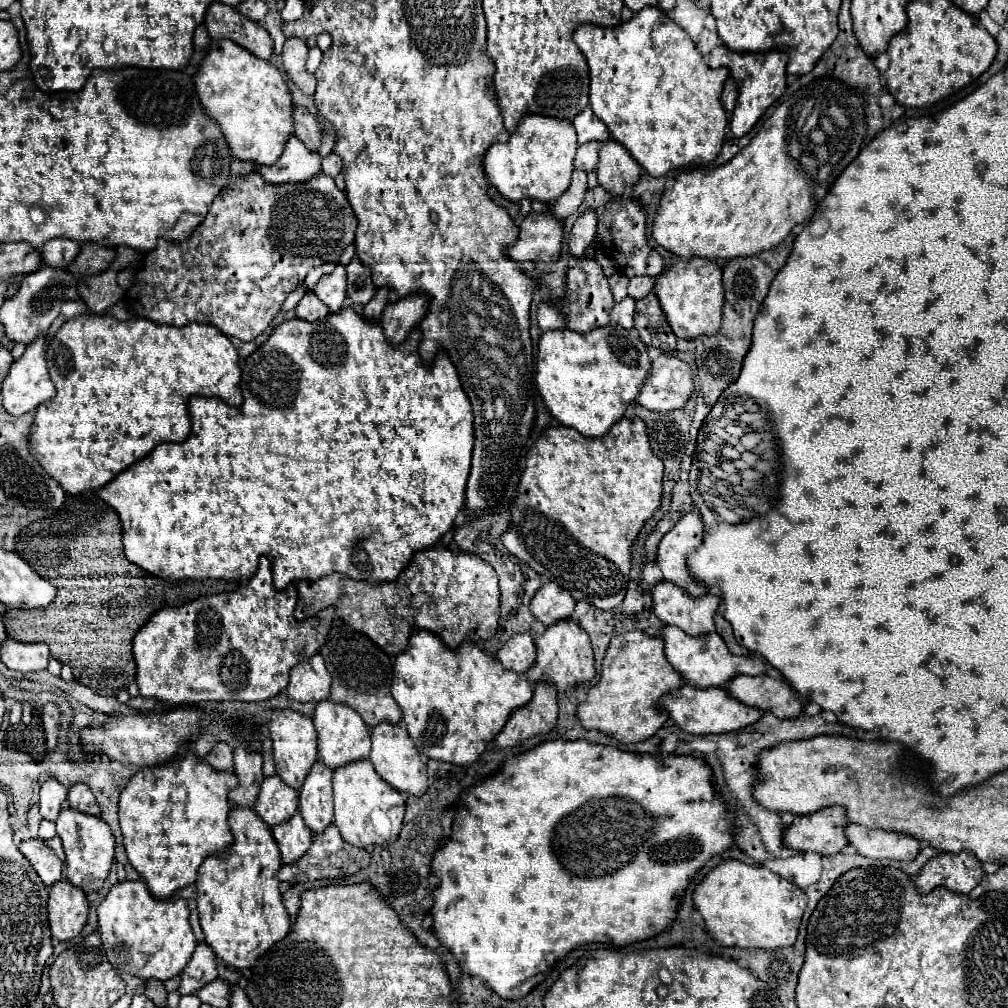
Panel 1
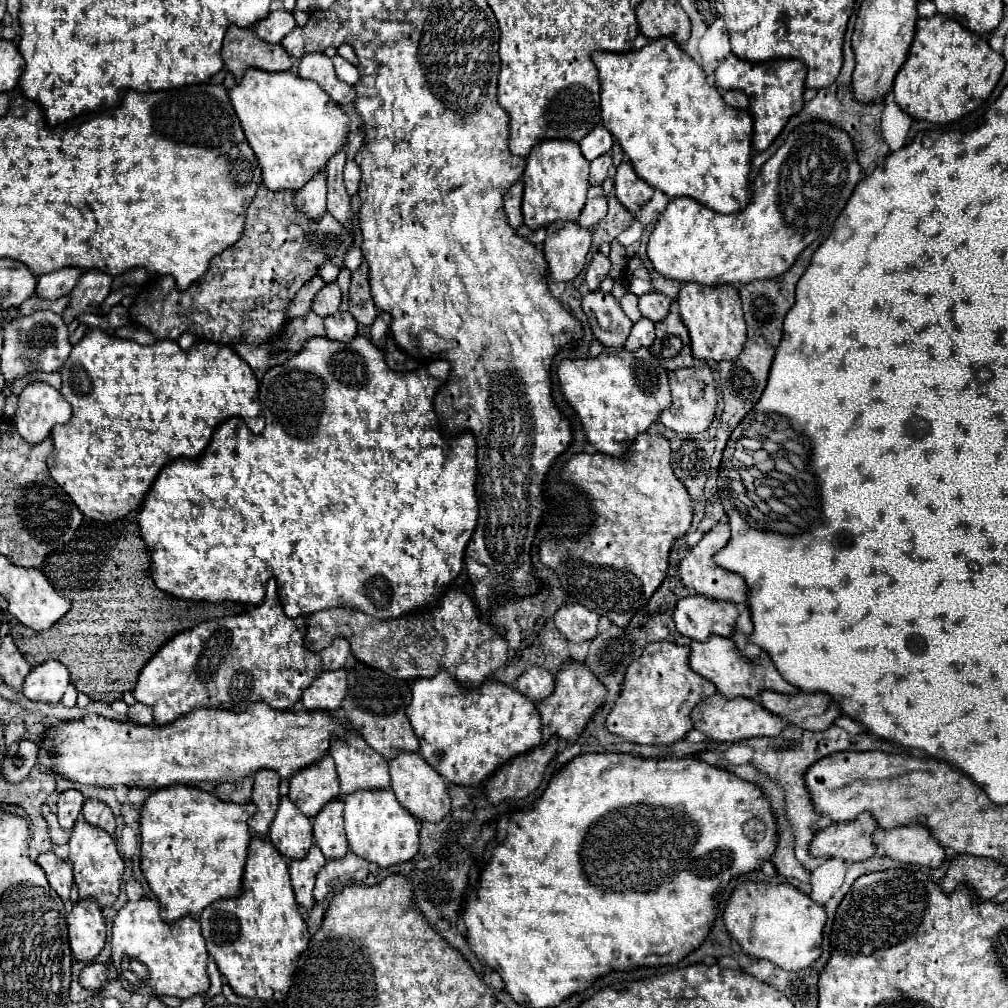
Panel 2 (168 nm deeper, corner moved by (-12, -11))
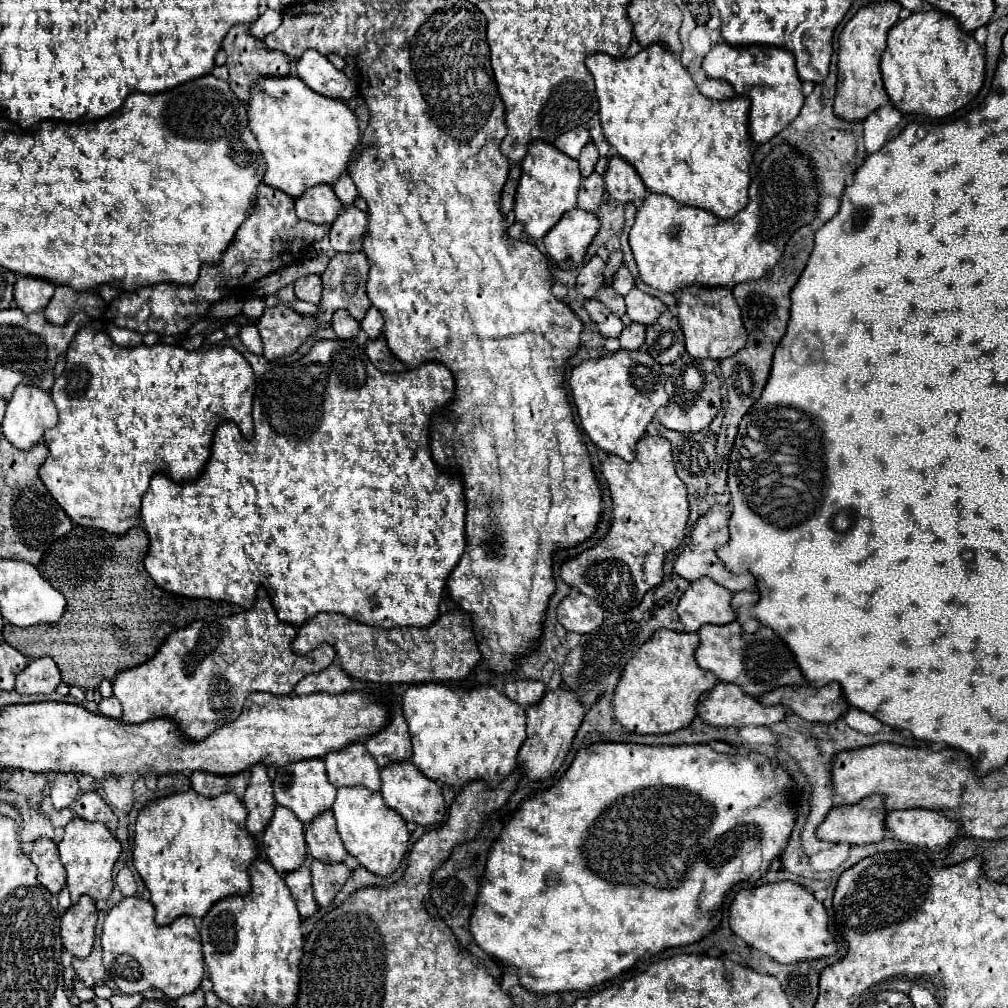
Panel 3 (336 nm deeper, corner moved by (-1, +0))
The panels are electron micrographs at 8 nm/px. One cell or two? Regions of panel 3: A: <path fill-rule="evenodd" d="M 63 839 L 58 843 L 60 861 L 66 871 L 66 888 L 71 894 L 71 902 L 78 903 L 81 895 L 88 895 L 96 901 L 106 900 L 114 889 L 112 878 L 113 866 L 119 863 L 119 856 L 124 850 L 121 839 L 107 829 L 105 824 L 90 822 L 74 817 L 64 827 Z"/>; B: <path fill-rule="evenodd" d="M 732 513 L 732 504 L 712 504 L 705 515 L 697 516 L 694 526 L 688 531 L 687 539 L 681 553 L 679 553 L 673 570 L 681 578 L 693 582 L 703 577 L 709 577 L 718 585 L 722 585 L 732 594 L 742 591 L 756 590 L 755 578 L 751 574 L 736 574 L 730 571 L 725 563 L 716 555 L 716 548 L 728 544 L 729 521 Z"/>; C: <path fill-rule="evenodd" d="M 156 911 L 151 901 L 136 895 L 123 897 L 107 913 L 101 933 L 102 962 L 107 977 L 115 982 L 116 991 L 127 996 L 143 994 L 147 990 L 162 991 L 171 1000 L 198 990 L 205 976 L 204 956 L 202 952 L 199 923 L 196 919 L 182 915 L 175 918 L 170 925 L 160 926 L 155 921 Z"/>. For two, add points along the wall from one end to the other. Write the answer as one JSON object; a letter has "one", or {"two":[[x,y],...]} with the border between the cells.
{"A":"one","B":"one","C":"one"}

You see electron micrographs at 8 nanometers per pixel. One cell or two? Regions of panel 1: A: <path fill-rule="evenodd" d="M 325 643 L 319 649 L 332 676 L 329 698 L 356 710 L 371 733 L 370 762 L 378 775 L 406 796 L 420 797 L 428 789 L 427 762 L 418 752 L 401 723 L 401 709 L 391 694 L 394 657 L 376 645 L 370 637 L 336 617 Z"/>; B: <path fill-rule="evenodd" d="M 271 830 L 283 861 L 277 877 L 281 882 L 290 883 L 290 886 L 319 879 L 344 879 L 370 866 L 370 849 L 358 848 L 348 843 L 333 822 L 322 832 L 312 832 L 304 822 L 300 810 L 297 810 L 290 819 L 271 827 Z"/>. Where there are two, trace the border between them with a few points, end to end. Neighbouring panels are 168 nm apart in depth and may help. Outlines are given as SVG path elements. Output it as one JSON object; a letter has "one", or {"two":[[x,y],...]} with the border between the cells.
{"A":{"two":[[400,722],[377,722],[371,728]]},"B":{"two":[[313,832],[311,834],[311,842],[305,853],[292,862],[283,863]]}}

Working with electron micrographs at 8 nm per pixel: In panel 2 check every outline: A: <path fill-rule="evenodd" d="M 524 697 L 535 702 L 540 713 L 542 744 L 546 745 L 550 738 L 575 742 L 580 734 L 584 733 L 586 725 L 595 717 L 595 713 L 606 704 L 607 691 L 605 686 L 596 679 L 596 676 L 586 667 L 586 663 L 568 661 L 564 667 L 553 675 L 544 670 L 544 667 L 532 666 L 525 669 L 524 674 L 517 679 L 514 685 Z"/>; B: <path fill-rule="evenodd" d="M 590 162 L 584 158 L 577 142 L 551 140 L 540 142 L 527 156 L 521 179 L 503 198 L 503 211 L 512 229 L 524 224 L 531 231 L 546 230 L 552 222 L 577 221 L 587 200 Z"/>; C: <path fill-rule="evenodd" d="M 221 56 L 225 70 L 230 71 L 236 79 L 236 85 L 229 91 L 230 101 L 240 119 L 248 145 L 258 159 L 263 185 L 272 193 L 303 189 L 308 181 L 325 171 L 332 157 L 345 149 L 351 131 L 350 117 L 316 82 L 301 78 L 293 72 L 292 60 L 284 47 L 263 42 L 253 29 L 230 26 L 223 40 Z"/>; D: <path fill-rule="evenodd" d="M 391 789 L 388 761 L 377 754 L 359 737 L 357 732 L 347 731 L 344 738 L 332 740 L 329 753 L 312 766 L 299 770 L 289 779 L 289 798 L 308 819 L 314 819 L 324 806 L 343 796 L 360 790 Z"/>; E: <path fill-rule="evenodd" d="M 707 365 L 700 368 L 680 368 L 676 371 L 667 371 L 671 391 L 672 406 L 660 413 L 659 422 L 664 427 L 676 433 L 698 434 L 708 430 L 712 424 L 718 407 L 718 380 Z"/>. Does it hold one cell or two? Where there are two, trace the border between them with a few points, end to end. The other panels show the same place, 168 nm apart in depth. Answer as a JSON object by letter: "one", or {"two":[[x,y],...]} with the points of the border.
{"A":{"two":[[555,675],[554,687],[550,695],[535,703]]},"B":{"two":[[521,178],[523,189],[520,209],[523,223]]},"C":{"two":[[292,70],[272,72],[250,68],[236,83]]},"D":{"two":[[329,752],[334,763],[339,788],[343,795]]},"E":"one"}

